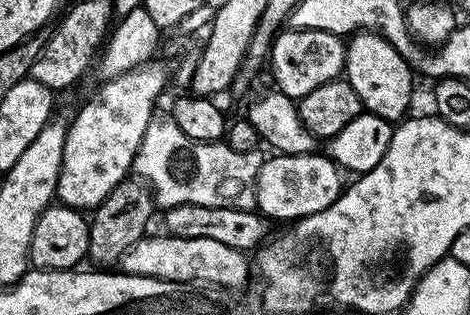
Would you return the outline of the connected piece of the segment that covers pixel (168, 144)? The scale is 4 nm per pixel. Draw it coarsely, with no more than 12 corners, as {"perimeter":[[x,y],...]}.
{"perimeter":[[151,116],[133,171],[156,208],[256,210],[265,158]]}

